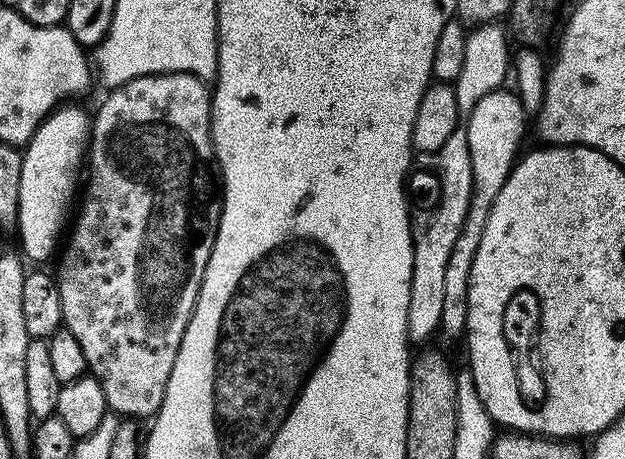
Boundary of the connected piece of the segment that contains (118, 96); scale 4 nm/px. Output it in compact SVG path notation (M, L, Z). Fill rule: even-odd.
M147 74L141 78L131 78L126 84L115 87L111 91L112 94L95 112L91 115L91 135L86 143L86 170L88 166L88 187L84 190L84 203L80 206L80 211L76 214L76 223L72 226L72 235L68 238L68 247L59 255L60 267L54 270L54 277L58 284L58 292L62 296L62 316L64 317L63 329L70 331L78 340L78 345L82 348L82 352L86 356L86 364L88 365L88 374L98 380L98 384L102 384L102 396L106 396L106 404L111 413L119 416L124 420L147 420L155 419L157 412L162 408L164 397L166 396L166 388L170 380L170 372L174 368L174 360L178 356L178 348L182 344L182 336L186 332L186 328L190 324L190 316L194 316L194 308L198 300L198 292L202 288L202 280L206 276L206 264L210 260L210 252L214 248L214 240L216 239L216 230L220 227L220 208L222 205L221 195L218 193L218 182L214 177L214 155L212 153L212 99L210 97L209 87L206 85L205 79L195 78L193 74Z

